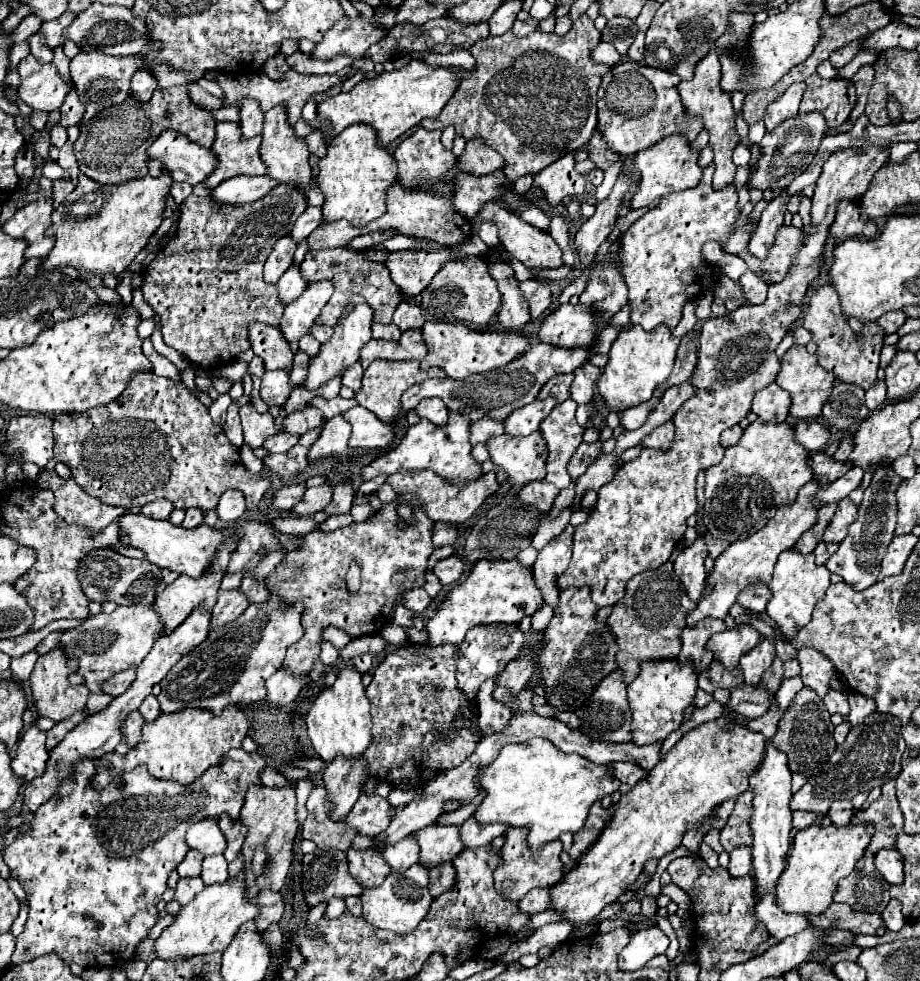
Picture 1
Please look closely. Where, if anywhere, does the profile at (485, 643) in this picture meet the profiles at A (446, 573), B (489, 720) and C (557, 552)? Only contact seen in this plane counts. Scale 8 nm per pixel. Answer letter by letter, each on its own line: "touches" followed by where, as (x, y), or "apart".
A: apart
B: touches (482, 683)
C: apart

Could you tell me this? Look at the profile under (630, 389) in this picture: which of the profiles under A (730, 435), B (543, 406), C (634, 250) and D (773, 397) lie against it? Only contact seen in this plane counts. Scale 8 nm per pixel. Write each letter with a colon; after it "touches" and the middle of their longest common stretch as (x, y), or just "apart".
A: apart
B: apart
C: touches (653, 327)
D: apart

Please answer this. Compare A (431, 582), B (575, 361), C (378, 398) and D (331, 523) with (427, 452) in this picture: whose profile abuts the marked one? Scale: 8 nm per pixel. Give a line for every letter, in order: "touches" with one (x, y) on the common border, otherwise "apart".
A: apart
B: touches (463, 415)
C: apart
D: apart

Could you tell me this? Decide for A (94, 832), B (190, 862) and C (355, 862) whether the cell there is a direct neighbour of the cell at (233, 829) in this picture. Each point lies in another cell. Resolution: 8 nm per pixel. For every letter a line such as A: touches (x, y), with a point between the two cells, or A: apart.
A: touches (228, 817)
B: apart
C: apart

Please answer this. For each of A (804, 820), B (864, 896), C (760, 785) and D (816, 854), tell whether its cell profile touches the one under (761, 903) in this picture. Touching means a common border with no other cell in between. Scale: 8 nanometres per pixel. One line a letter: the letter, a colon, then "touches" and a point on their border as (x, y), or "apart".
A: apart
B: apart
C: touches (765, 893)
D: touches (788, 912)

